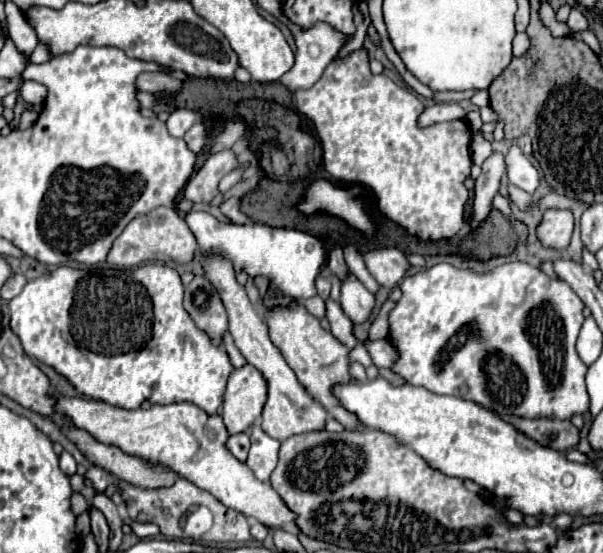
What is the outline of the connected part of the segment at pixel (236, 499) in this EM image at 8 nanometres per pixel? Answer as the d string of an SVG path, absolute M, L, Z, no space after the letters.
M57 394L57 416L59 414L67 414L75 426L91 432L99 442L103 444L111 444L111 446L119 446L123 452L127 454L135 454L141 456L149 462L159 462L165 468L171 468L173 472L177 472L179 476L187 478L189 482L197 484L199 488L211 492L219 502L223 502L225 506L245 514L247 518L255 518L261 524L265 524L267 528L287 528L287 530L295 530L295 512L291 512L291 508L287 508L287 504L283 504L283 498L271 488L271 484L259 482L253 472L249 470L247 464L239 462L227 448L227 428L221 420L219 414L215 416L207 416L207 412L195 408L195 404L187 404L187 402L179 402L179 404L155 404L151 408L139 408L139 410L125 410L119 406L111 406L99 400L83 400L83 398L69 398L65 400L63 396Z

